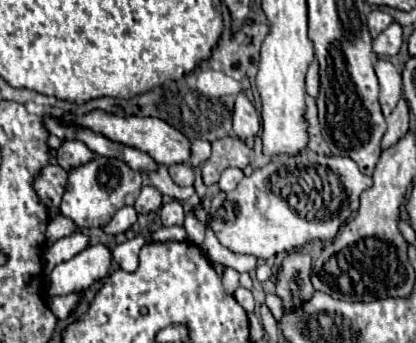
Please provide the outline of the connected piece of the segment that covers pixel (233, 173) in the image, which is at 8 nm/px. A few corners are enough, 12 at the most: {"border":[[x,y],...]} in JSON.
{"border":[[227,168],[219,178],[223,192],[235,190],[243,178],[239,168]]}

